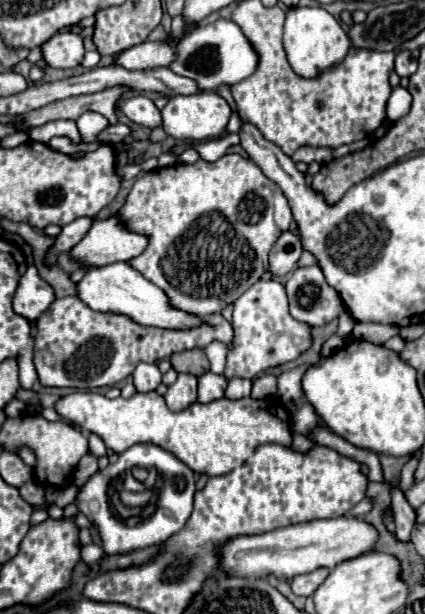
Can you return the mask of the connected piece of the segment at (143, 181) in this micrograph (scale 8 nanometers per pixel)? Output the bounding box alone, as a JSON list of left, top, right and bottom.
[119,154,293,316]

